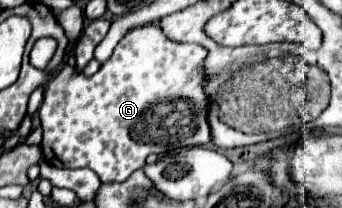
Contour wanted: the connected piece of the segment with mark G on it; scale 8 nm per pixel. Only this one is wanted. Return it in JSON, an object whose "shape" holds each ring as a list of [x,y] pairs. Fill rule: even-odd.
{"shape":[[[145,24],[139,28],[129,30],[129,34],[117,44],[115,52],[111,54],[111,58],[99,68],[97,74],[93,76],[85,76],[85,74],[75,74],[75,70],[71,66],[63,66],[55,78],[51,78],[45,86],[43,92],[43,104],[39,108],[39,120],[41,120],[41,128],[43,128],[43,142],[41,142],[41,150],[43,156],[49,164],[55,166],[55,158],[63,168],[91,168],[93,172],[97,172],[97,176],[101,178],[101,182],[123,182],[131,176],[131,172],[135,172],[137,168],[145,166],[145,158],[149,154],[167,154],[173,148],[185,148],[185,146],[207,146],[211,144],[211,126],[209,126],[209,94],[205,92],[205,58],[207,58],[207,48],[203,48],[201,44],[179,44],[175,40],[167,40],[167,36],[163,36],[163,30],[157,24]]]}

